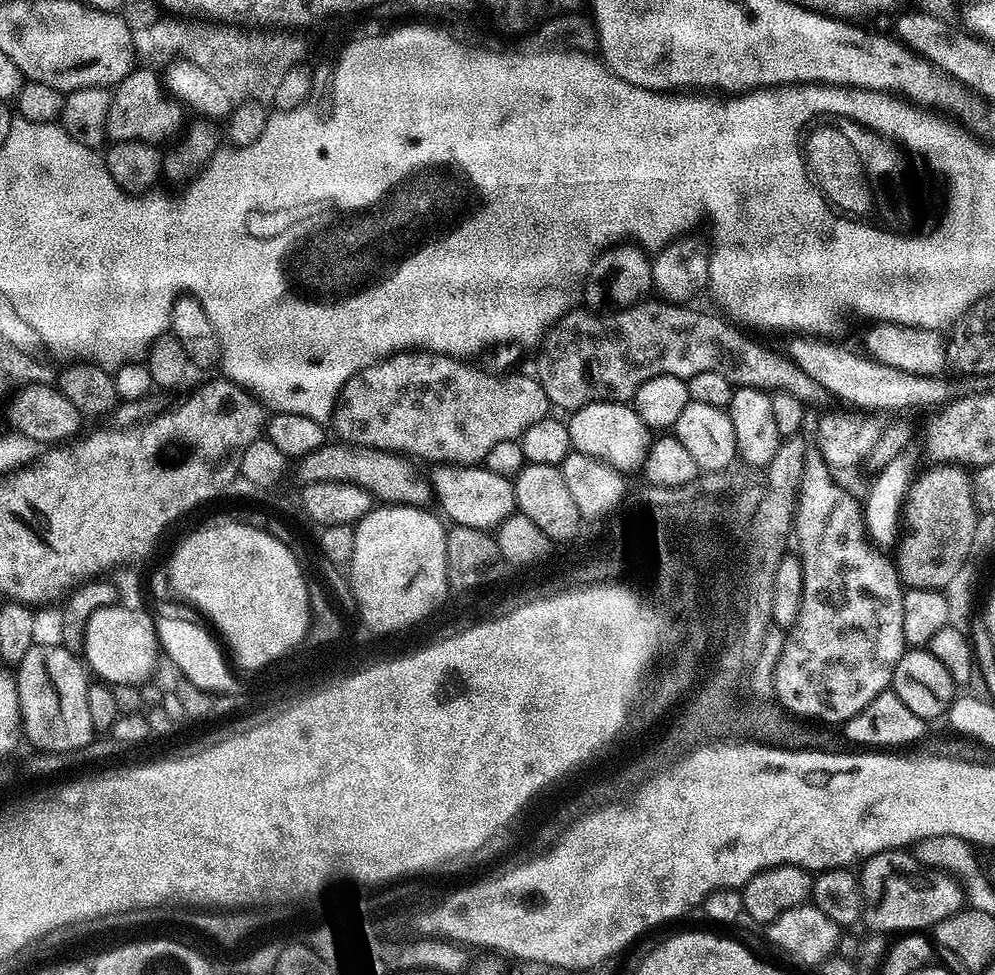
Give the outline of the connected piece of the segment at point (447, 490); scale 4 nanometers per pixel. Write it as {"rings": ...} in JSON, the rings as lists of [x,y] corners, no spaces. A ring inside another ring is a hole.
{"rings":[[[442,464],[431,469],[432,492],[439,511],[453,525],[495,530],[507,516],[517,511],[514,483],[509,477],[499,476],[483,466],[453,466]]]}

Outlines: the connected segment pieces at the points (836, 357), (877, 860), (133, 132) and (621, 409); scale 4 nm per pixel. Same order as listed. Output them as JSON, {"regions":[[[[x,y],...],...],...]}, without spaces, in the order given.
{"regions":[[[[798,338],[790,349],[790,355],[798,366],[802,366],[802,370],[806,370],[806,374],[810,374],[810,378],[814,378],[816,382],[823,388],[827,389],[829,395],[838,396],[842,400],[846,400],[847,405],[865,410],[870,414],[876,412],[900,412],[896,414],[904,414],[907,408],[928,408],[927,410],[936,410],[941,406],[949,403],[957,395],[956,388],[944,376],[923,376],[922,374],[906,374],[906,370],[894,370],[894,366],[886,366],[882,362],[872,359],[867,354],[859,356],[856,352],[851,352],[842,345],[832,345],[822,338]]],[[[908,850],[874,854],[863,861],[858,875],[864,899],[862,920],[869,924],[872,932],[907,934],[928,930],[942,922],[942,918],[950,918],[950,914],[960,911],[966,904],[964,891],[953,877],[921,864]]],[[[137,66],[125,80],[115,85],[112,92],[110,114],[106,114],[107,139],[112,142],[141,140],[147,144],[159,145],[160,140],[167,136],[175,137],[181,131],[184,114],[185,109],[166,95],[161,77],[149,67]]],[[[601,400],[595,404],[587,404],[585,408],[575,409],[567,417],[573,449],[608,464],[625,474],[643,469],[644,459],[650,443],[650,429],[642,422],[635,407],[624,402]]]]}

